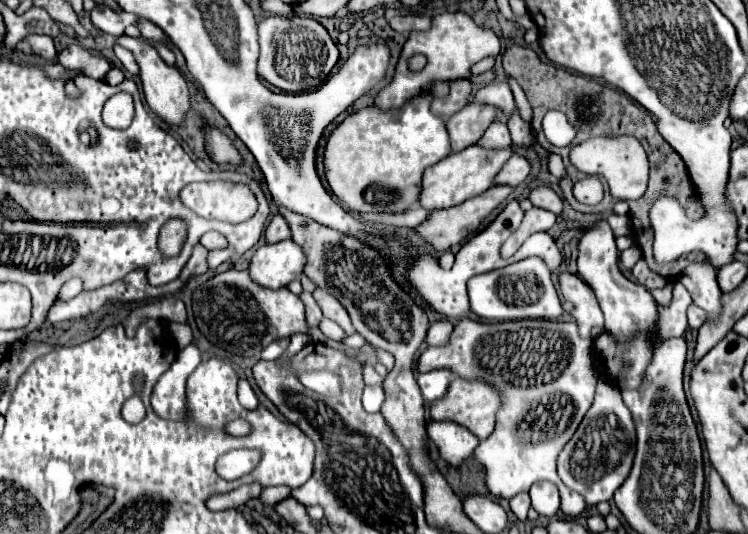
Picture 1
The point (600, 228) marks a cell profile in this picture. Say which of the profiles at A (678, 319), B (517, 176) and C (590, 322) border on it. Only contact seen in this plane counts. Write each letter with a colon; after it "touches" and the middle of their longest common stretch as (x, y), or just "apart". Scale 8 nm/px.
A: touches (656, 319)
B: apart
C: touches (597, 300)

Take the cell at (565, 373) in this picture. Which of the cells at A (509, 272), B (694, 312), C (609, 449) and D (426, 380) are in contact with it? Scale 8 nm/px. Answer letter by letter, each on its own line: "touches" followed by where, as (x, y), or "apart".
A: touches (516, 320)
B: apart
C: touches (567, 443)
D: touches (440, 368)

